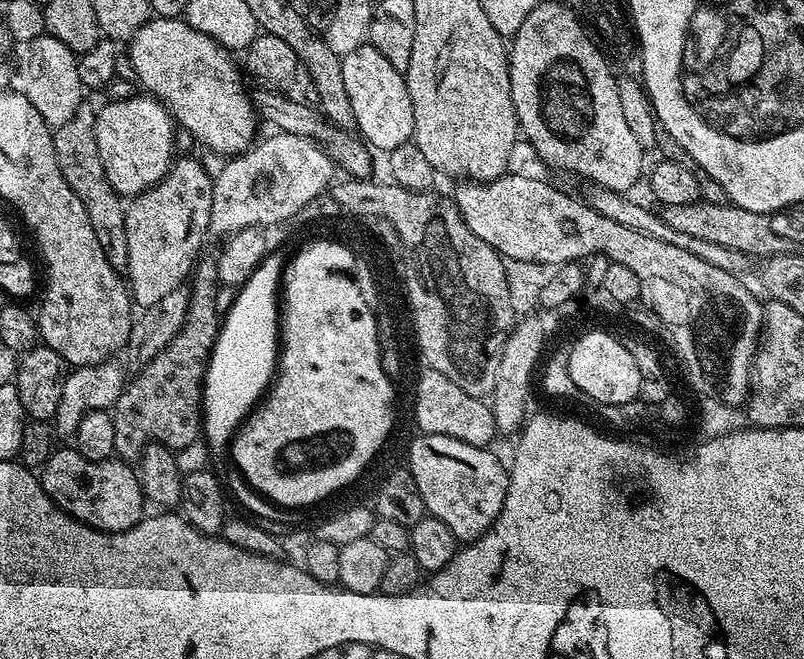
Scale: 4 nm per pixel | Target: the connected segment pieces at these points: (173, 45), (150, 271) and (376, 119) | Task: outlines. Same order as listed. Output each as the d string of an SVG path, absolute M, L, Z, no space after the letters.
M153 18L142 26L142 30L138 30L138 34L132 36L126 55L134 66L139 87L147 95L159 100L172 113L173 121L181 129L184 127L194 139L201 140L205 149L231 158L247 152L253 146L257 139L258 115L249 93L244 90L245 77L241 65L237 61L236 65L232 61L233 53L223 48L214 38L194 30L183 18Z
M177 159L153 188L131 197L126 218L128 263L126 283L141 309L162 302L170 290L178 290L191 277L201 259L200 247L209 239L213 177L203 163Z
M366 43L358 46L352 53L342 56L342 83L346 85L346 95L350 98L350 107L354 110L356 119L355 131L373 149L381 148L384 154L389 154L396 147L412 140L414 130L414 106L410 106L410 90L404 81L404 73L394 70L372 44Z

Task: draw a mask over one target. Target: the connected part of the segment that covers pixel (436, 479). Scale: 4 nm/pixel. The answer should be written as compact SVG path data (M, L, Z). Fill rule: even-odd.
M420 434L417 437L408 448L406 467L418 486L418 494L422 494L425 513L444 523L457 542L471 542L482 538L482 534L486 534L498 518L502 502L506 502L510 472L505 461L503 464L488 448L470 446L466 442L458 442L458 438L446 438L442 434Z

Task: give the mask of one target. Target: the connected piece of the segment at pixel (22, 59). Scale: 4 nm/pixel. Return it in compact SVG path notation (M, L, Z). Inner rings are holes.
M48 33L15 45L13 91L21 93L51 128L68 122L83 105L84 87L79 78L77 59L74 52Z

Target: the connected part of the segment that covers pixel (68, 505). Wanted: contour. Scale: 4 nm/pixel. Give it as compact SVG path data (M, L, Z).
M60 446L39 469L38 475L44 493L63 512L99 532L125 532L146 515L146 501L137 469L119 458L91 460L82 458L75 447Z

